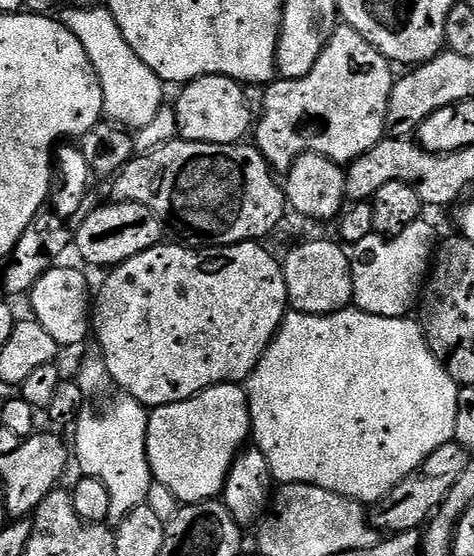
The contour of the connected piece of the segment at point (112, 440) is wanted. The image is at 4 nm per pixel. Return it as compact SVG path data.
M120 392L100 413L92 417L80 416L75 429L75 445L73 441L73 461L79 464L79 473L84 477L96 477L109 487L109 522L118 523L129 515L138 505L144 504L151 493L153 478L149 459L147 458L147 419L149 416L148 406L140 401L134 401L128 393Z

